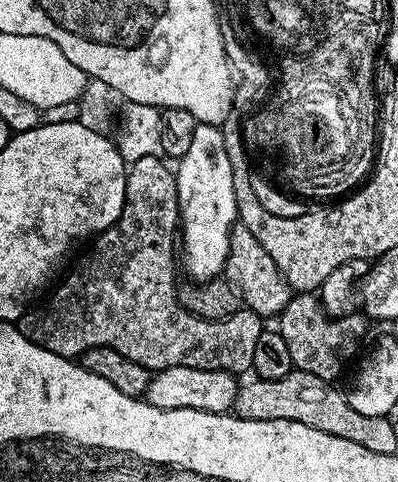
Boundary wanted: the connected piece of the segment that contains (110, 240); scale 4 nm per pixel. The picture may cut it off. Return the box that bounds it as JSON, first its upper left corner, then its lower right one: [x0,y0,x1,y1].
[18,156,266,372]

